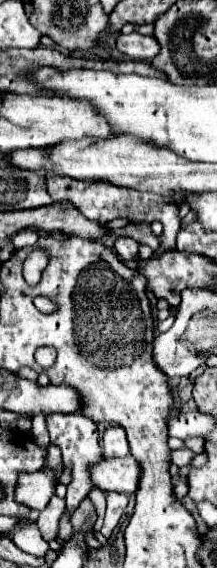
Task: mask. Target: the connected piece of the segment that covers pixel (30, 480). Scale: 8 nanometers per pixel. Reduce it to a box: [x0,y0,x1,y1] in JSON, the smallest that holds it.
[16,468,56,510]

